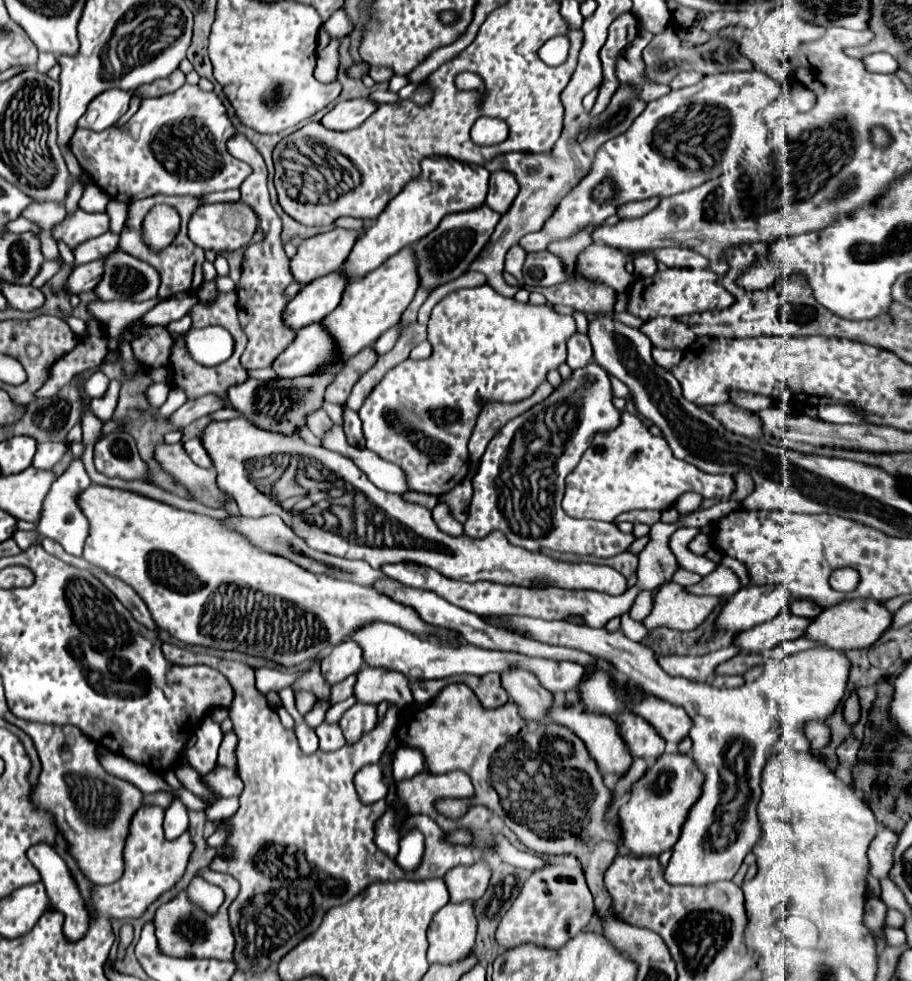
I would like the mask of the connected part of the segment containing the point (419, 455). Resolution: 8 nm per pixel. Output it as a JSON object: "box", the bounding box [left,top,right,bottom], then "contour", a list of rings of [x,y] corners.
{"box":[359,284,575,496],"contour":[[[487,284],[447,294],[435,304],[427,326],[427,340],[433,346],[433,354],[425,360],[409,358],[389,370],[363,402],[359,418],[363,422],[367,448],[383,460],[397,464],[405,472],[409,490],[435,496],[449,492],[467,474],[467,442],[481,408],[487,402],[513,404],[531,396],[535,388],[547,380],[547,372],[557,370],[567,360],[567,340],[575,332],[573,316],[563,316],[551,306],[523,304],[515,298],[505,298]]]}

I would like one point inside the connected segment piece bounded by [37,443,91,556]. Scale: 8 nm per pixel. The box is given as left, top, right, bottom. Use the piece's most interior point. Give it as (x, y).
(61, 520)

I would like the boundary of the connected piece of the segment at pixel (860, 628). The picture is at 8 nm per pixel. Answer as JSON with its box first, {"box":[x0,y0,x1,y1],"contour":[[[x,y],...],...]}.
{"box":[803,600,891,652],"contour":[[[847,600],[825,608],[817,618],[811,620],[803,638],[817,642],[819,646],[833,648],[839,652],[863,650],[879,640],[879,636],[891,626],[891,614],[875,600]]]}

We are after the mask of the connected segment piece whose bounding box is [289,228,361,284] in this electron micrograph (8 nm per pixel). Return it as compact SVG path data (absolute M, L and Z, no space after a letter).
M335 228L331 232L303 240L297 246L297 254L289 262L293 280L299 284L309 284L315 278L339 270L359 234L361 232L355 230Z

